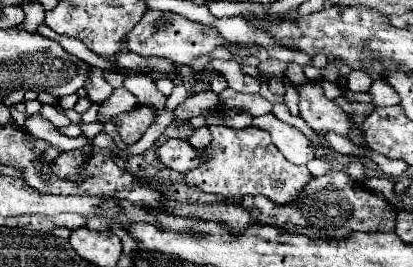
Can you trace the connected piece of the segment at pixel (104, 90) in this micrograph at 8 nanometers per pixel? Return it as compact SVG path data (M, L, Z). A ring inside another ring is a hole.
M98 67L92 69L92 79L90 79L90 83L88 83L84 89L88 91L88 99L90 99L92 103L104 101L104 99L110 97L110 93L114 91L114 89L104 81L102 69L98 69Z

